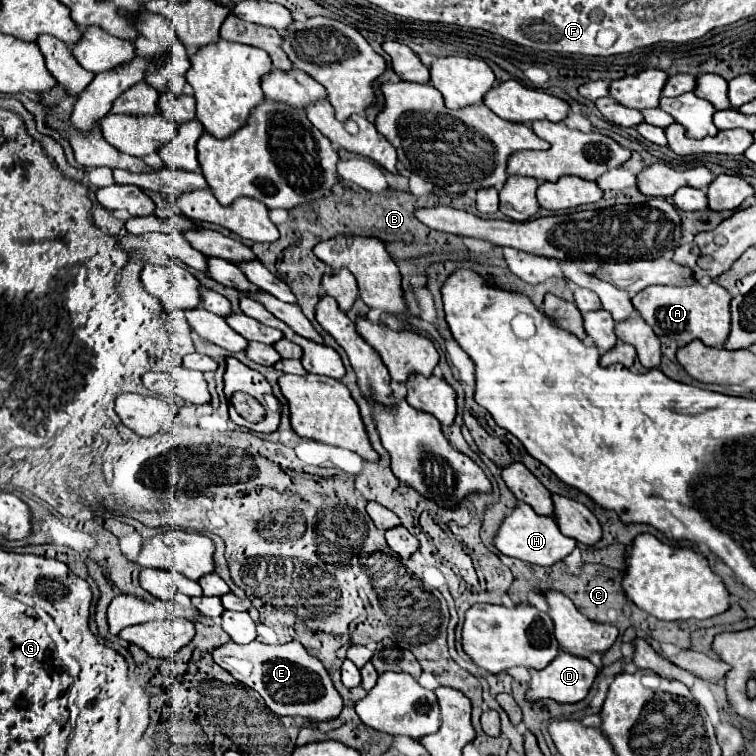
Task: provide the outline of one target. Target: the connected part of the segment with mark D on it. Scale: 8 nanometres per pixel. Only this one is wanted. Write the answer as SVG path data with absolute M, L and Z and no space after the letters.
M563 652L547 668L531 672L527 700L579 702L587 696L597 674L599 668L587 658Z

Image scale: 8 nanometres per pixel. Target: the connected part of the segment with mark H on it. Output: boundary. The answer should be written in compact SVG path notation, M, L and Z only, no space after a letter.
M519 502L515 506L515 510L503 520L503 524L495 536L495 548L501 554L513 556L523 562L537 564L537 566L553 566L553 564L561 562L567 554L573 552L575 546L577 546L577 542L569 536L563 536L557 528L557 522L551 516L541 516L529 504L523 504L523 502Z

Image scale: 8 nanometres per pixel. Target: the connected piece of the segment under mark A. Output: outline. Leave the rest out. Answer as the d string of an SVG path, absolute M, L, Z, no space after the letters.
M711 282L707 286L701 284L649 286L637 292L631 298L631 302L657 336L669 336L673 340L683 340L683 342L691 342L699 338L713 348L725 346L725 340L729 336L729 326L731 326L731 310L729 310L731 294L717 282Z

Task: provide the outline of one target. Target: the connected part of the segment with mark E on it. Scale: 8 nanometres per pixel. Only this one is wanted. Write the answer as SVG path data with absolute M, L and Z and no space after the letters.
M227 642L213 650L213 660L233 674L235 680L259 692L265 704L277 716L303 716L309 720L329 720L339 716L343 708L343 700L339 692L333 688L329 674L325 672L323 664L307 654L307 650L299 642L287 644L263 644L263 642L249 642L249 644L235 644Z

